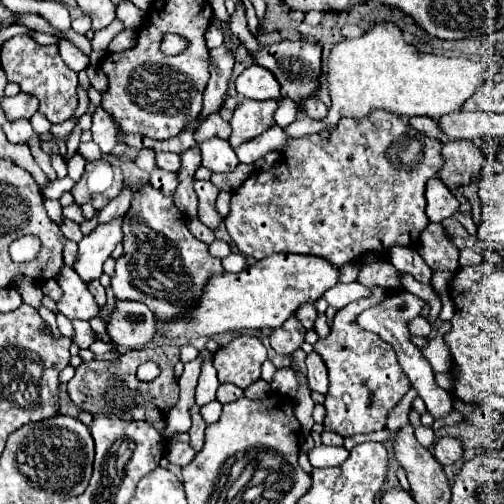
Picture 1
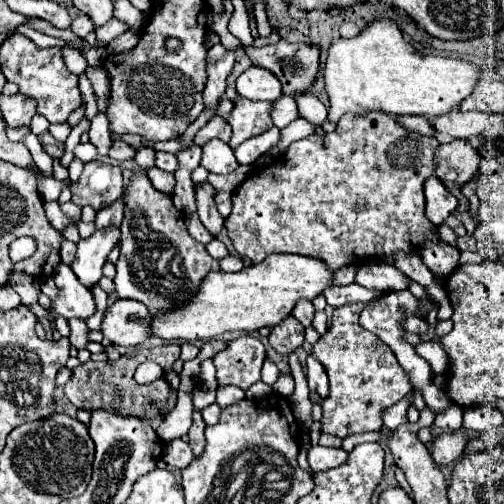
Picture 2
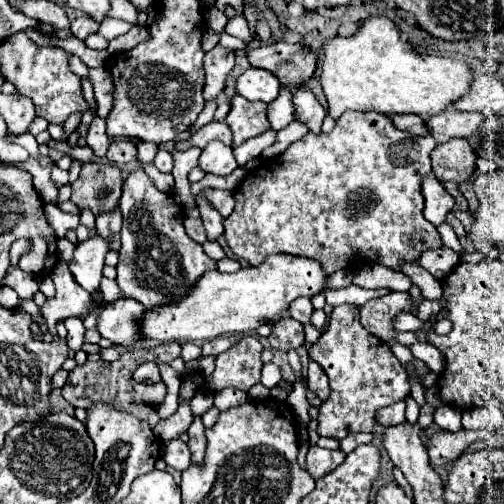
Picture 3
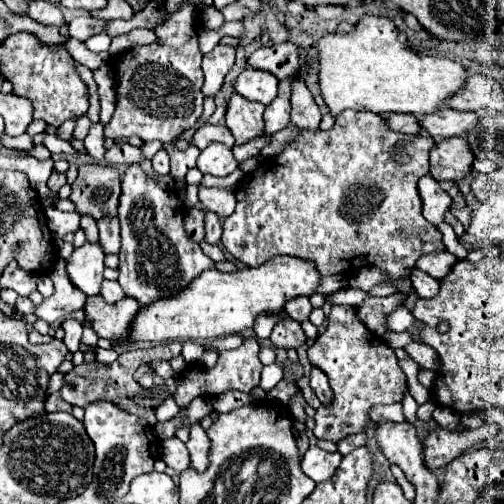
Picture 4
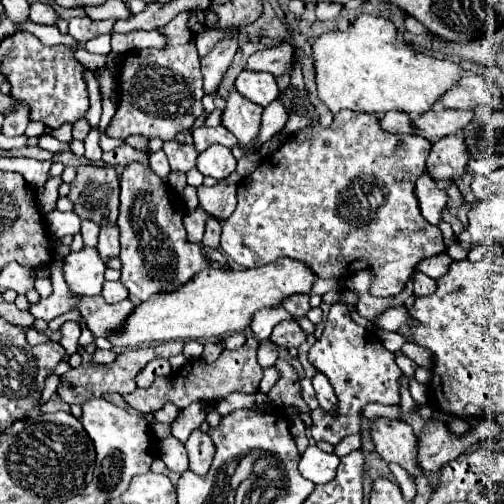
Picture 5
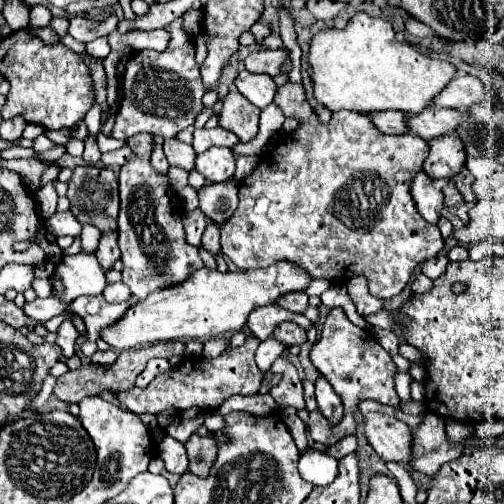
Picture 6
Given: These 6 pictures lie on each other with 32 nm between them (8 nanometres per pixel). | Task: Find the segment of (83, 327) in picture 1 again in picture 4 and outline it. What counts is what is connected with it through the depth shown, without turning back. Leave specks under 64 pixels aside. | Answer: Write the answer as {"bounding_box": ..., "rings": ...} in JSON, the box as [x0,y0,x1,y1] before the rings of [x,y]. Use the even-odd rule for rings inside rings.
{"bounding_box":[62,320,82,352],"rings":[[[66,320],[62,324],[62,330],[64,330],[64,344],[68,348],[68,352],[76,352],[78,346],[80,346],[80,336],[82,336],[82,324],[76,322],[76,320]]]}

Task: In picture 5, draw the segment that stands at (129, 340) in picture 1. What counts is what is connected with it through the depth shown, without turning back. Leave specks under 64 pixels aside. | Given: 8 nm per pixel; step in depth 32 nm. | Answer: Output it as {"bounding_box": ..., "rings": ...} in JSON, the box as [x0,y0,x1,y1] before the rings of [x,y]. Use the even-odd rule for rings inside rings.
{"bounding_box":[76,296,134,338],"rings":[[[82,296],[76,304],[76,310],[82,314],[86,328],[94,334],[94,338],[104,338],[104,332],[120,328],[120,320],[124,320],[132,308],[134,302],[130,300],[108,304],[102,296]]]}

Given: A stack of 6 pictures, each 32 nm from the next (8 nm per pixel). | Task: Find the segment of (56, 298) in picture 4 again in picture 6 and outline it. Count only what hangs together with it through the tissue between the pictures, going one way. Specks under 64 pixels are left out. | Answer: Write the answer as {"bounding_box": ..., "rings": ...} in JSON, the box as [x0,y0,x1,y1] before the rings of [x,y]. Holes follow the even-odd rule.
{"bounding_box":[24,296,68,322],"rings":[[[56,296],[52,298],[36,298],[32,302],[24,302],[24,314],[34,318],[36,322],[46,322],[58,314],[64,314],[68,310],[66,304],[60,304],[60,300],[56,300]]]}

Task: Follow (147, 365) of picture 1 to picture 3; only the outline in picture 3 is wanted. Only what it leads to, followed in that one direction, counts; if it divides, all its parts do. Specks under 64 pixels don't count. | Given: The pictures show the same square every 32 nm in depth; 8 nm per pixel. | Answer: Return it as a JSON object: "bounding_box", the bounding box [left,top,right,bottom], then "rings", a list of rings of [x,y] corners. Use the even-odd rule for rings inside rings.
{"bounding_box":[133,362,161,383],"rings":[[[145,362],[141,364],[133,374],[133,378],[138,383],[150,380],[153,383],[161,381],[159,368],[155,362]]]}

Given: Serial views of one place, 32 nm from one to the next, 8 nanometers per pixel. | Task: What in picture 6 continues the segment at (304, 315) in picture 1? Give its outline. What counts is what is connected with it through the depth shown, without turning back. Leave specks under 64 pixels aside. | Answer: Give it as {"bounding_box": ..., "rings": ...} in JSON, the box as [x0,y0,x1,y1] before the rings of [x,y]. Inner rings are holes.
{"bounding_box":[276,292,308,314],"rings":[[[288,292],[276,300],[278,306],[302,314],[308,308],[308,296],[304,292]]]}

